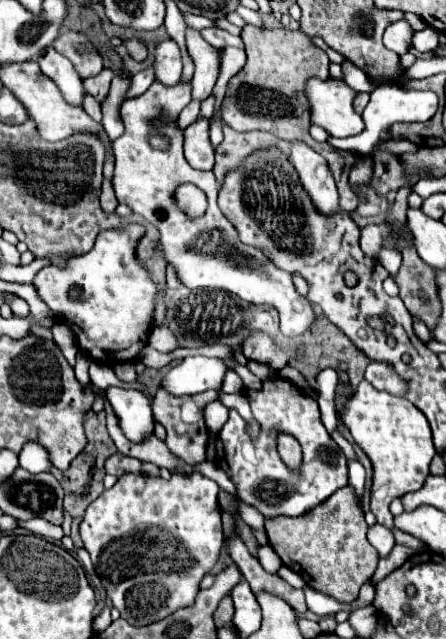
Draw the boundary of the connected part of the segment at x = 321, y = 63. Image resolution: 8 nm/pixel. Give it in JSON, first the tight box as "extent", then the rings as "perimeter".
{"extent":[222,25,358,211],"perimeter":[[[246,25],[242,31],[242,39],[246,43],[246,65],[230,79],[226,91],[226,103],[222,105],[222,121],[232,127],[234,131],[268,131],[278,139],[284,141],[304,141],[316,153],[320,153],[336,179],[338,195],[340,195],[340,209],[342,211],[356,211],[358,197],[348,183],[348,167],[354,167],[358,155],[348,157],[350,153],[342,155],[342,151],[334,149],[332,145],[318,143],[310,137],[310,103],[304,95],[304,87],[310,77],[328,79],[328,55],[318,49],[308,35],[300,29],[258,29],[254,25]]]}

